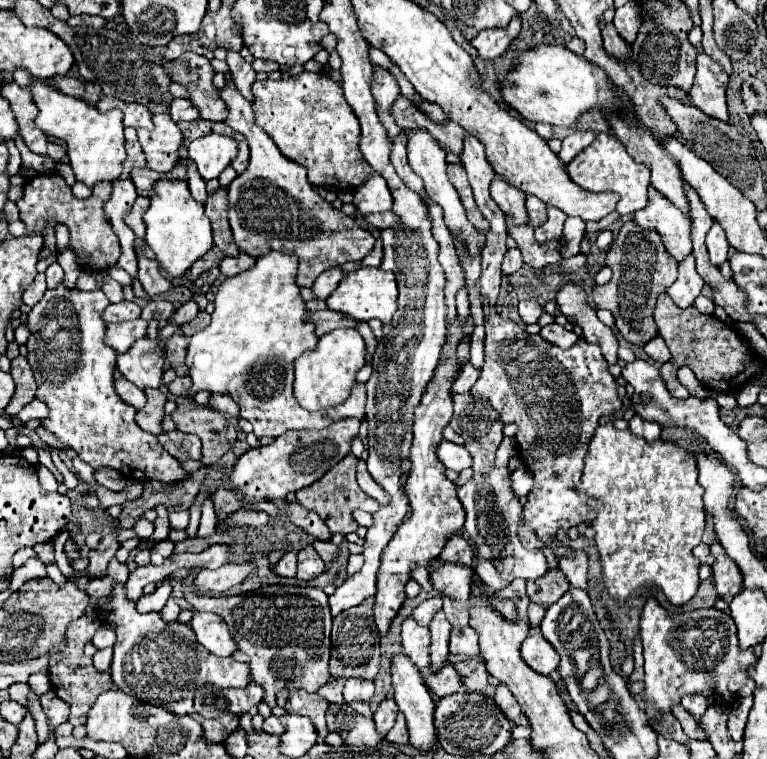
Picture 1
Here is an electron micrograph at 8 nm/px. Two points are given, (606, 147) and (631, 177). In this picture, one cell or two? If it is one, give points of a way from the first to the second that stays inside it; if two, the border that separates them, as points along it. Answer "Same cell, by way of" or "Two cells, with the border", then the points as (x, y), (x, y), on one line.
Same cell, by way of (622, 171), (632, 176)

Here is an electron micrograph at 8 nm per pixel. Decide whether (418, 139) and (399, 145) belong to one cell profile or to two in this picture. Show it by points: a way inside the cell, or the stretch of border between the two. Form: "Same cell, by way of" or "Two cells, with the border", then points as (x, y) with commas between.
Two cells, with the border (406, 131), (406, 133), (408, 134), (408, 161), (411, 165), (411, 168), (415, 171), (415, 174), (419, 175), (420, 179), (422, 179), (426, 193)

